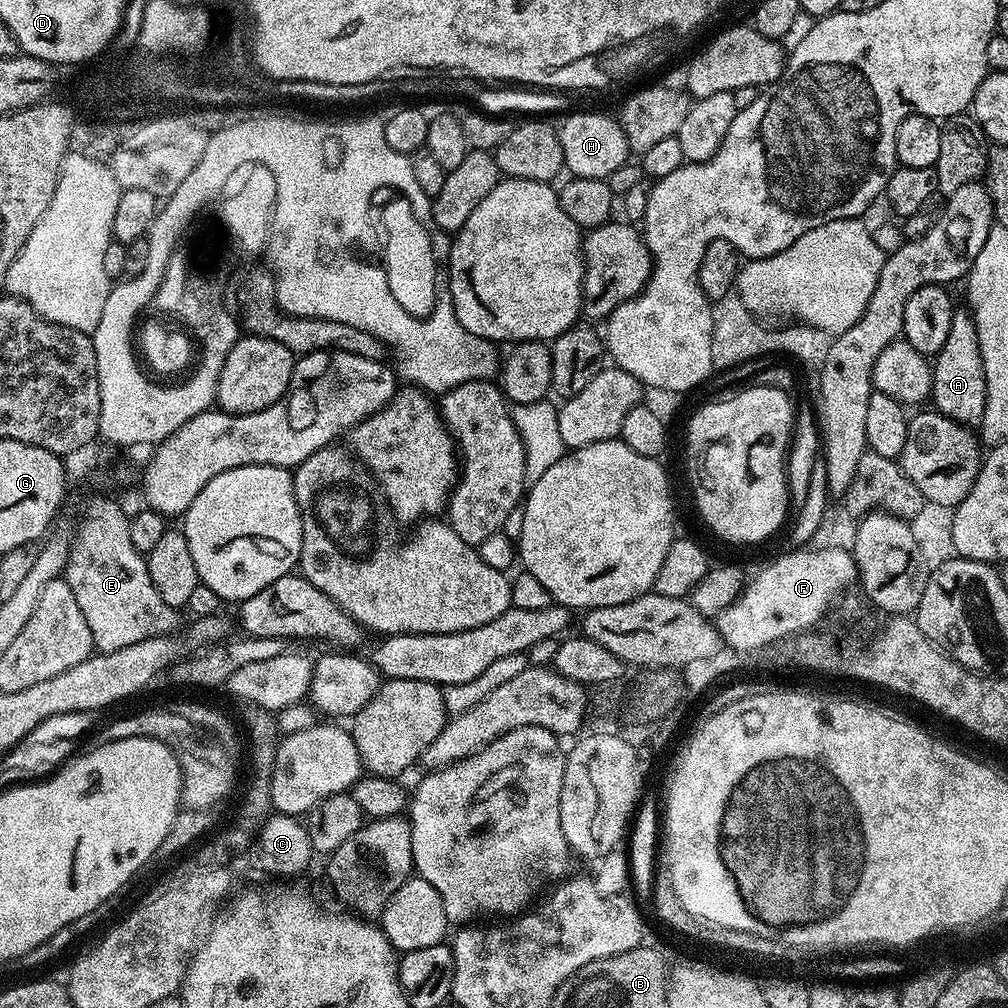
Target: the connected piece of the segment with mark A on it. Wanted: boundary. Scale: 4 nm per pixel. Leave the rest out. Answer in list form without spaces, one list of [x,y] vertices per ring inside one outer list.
[[[957,307],[953,311],[950,334],[946,334],[946,342],[942,342],[942,350],[936,353],[931,365],[931,407],[959,424],[979,426],[986,410],[986,378],[982,370],[977,330],[967,307]]]

